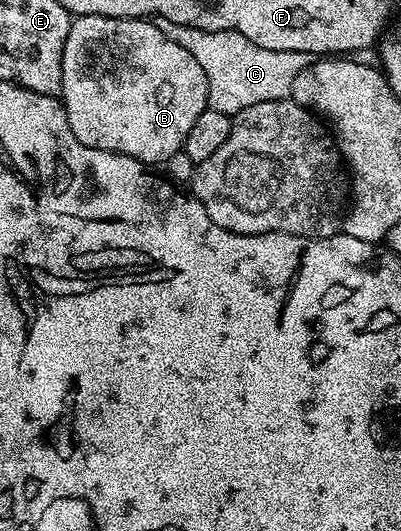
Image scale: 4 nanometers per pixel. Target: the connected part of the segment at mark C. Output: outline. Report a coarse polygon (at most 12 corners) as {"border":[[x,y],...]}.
{"border":[[162,19],[232,117],[286,99],[311,57]]}

